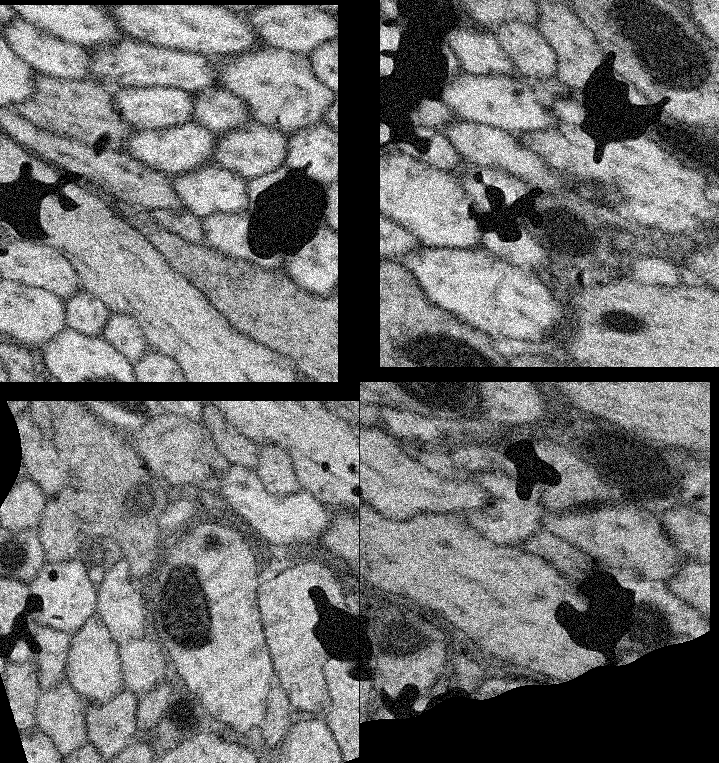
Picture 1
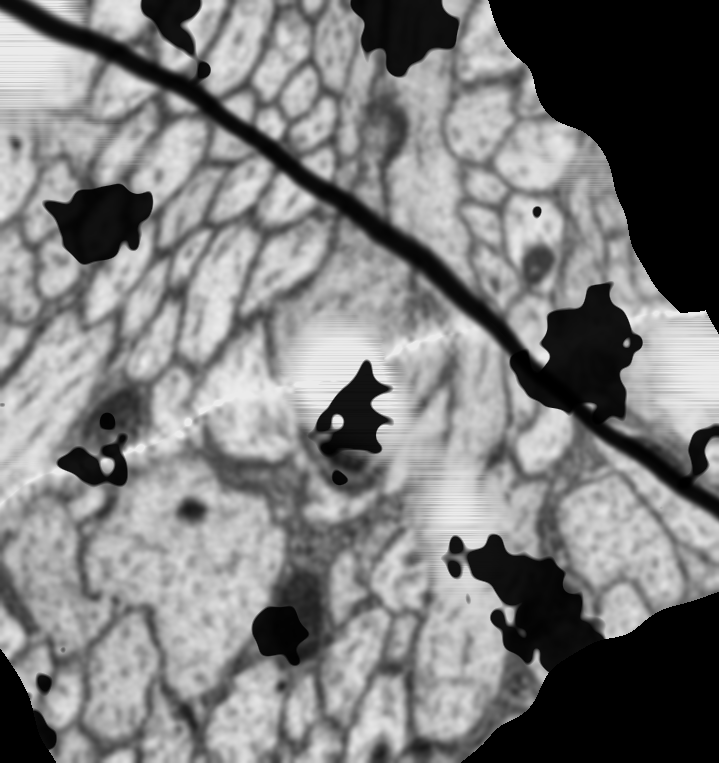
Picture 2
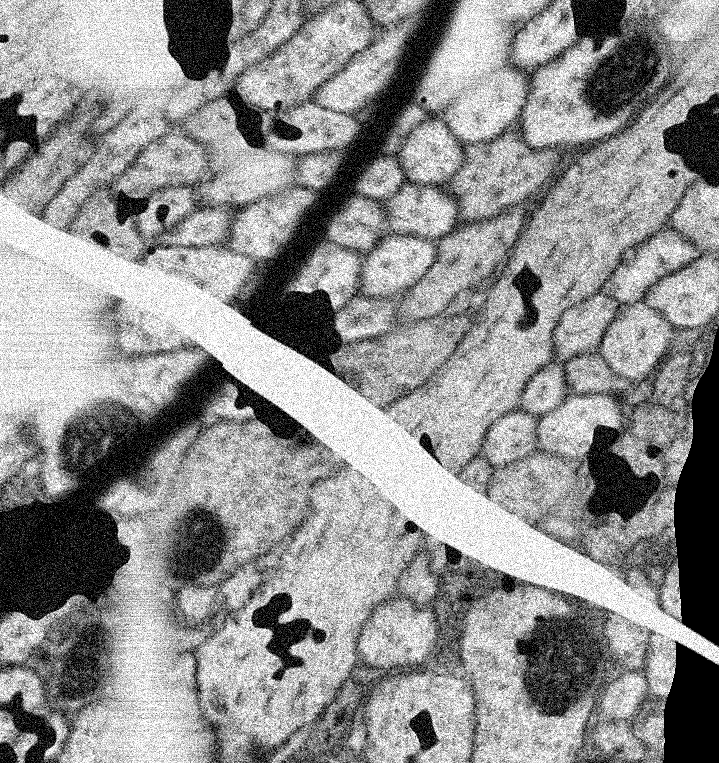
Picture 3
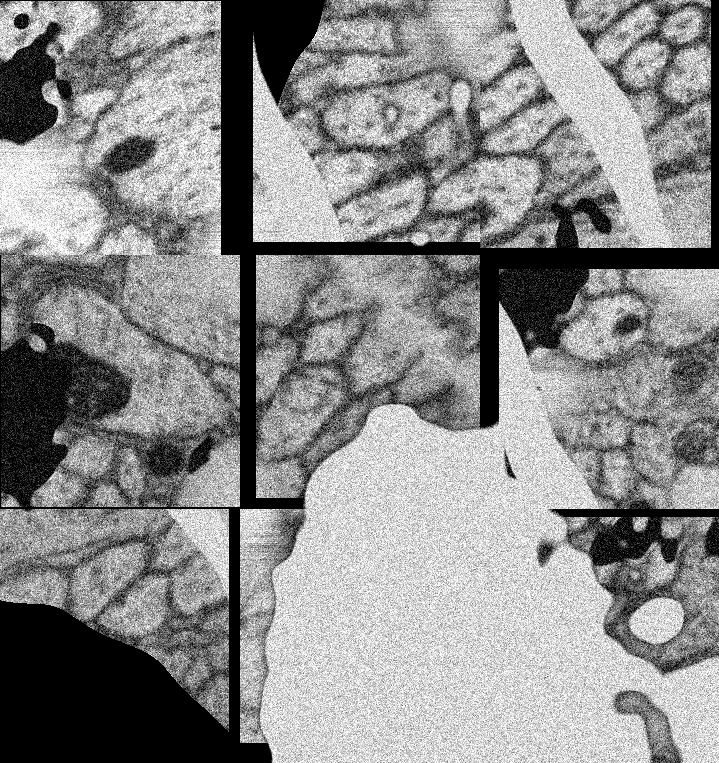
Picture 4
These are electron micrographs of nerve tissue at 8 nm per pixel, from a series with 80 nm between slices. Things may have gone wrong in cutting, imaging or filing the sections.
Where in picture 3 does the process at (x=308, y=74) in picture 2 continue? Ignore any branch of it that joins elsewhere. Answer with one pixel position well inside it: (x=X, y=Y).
(x=431, y=154)

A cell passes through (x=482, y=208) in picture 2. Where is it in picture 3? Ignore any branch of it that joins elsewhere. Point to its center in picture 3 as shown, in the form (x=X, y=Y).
(x=547, y=389)

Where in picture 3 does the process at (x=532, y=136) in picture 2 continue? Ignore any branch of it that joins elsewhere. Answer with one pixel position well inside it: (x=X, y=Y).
(x=638, y=337)

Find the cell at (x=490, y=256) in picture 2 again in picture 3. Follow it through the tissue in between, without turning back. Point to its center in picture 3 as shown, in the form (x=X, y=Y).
(x=514, y=436)

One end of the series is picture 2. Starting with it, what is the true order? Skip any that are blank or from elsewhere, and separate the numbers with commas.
2, 1, 4, 3

